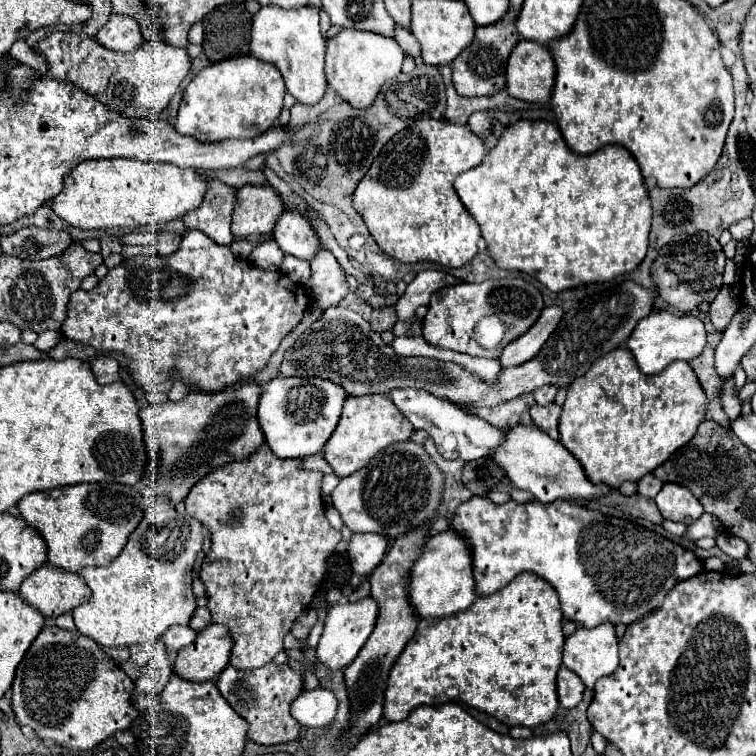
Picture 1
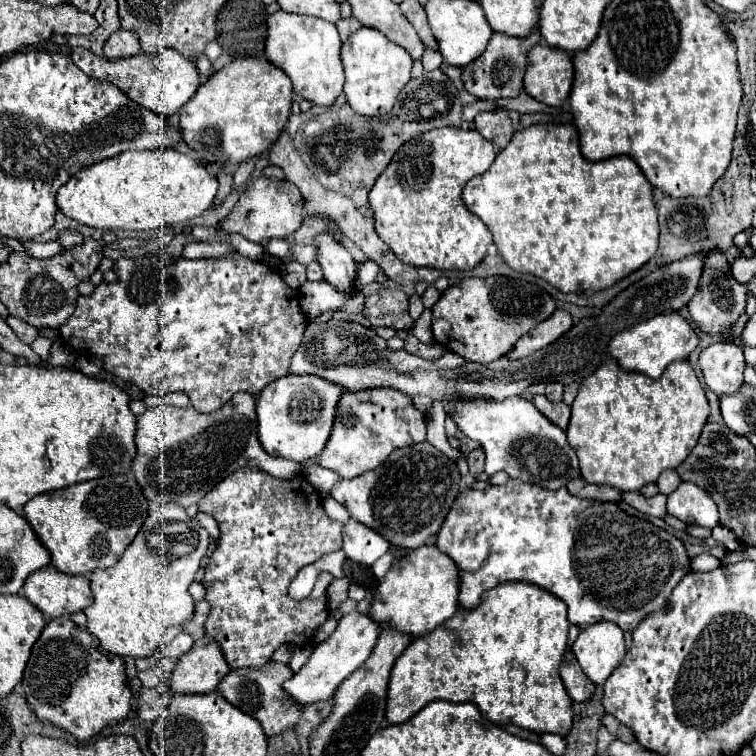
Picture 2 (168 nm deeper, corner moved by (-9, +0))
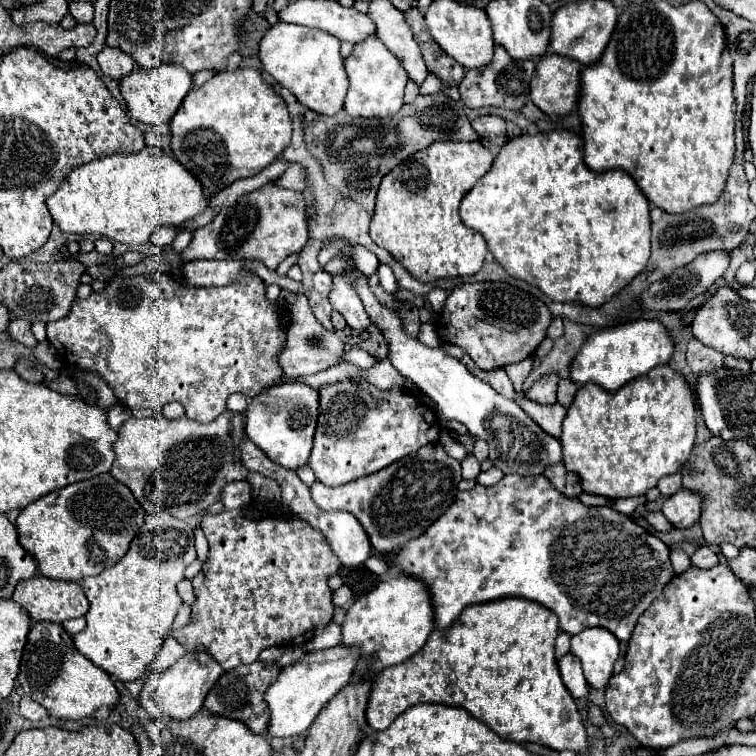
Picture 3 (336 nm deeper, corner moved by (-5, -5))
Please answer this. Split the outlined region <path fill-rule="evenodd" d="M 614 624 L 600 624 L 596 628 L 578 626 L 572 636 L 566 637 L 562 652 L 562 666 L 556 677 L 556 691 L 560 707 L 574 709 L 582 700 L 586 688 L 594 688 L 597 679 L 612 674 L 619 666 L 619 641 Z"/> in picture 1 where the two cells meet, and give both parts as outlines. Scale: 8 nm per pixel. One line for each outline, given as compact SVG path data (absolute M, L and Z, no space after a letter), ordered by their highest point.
M600 624L596 628L578 626L572 636L566 637L562 652L562 665L577 674L586 688L594 688L597 679L612 674L619 666L619 641L615 635L614 624Z
M563 665L559 668L556 677L556 691L560 707L566 709L577 707L585 690L586 686L583 685L577 674L569 671Z

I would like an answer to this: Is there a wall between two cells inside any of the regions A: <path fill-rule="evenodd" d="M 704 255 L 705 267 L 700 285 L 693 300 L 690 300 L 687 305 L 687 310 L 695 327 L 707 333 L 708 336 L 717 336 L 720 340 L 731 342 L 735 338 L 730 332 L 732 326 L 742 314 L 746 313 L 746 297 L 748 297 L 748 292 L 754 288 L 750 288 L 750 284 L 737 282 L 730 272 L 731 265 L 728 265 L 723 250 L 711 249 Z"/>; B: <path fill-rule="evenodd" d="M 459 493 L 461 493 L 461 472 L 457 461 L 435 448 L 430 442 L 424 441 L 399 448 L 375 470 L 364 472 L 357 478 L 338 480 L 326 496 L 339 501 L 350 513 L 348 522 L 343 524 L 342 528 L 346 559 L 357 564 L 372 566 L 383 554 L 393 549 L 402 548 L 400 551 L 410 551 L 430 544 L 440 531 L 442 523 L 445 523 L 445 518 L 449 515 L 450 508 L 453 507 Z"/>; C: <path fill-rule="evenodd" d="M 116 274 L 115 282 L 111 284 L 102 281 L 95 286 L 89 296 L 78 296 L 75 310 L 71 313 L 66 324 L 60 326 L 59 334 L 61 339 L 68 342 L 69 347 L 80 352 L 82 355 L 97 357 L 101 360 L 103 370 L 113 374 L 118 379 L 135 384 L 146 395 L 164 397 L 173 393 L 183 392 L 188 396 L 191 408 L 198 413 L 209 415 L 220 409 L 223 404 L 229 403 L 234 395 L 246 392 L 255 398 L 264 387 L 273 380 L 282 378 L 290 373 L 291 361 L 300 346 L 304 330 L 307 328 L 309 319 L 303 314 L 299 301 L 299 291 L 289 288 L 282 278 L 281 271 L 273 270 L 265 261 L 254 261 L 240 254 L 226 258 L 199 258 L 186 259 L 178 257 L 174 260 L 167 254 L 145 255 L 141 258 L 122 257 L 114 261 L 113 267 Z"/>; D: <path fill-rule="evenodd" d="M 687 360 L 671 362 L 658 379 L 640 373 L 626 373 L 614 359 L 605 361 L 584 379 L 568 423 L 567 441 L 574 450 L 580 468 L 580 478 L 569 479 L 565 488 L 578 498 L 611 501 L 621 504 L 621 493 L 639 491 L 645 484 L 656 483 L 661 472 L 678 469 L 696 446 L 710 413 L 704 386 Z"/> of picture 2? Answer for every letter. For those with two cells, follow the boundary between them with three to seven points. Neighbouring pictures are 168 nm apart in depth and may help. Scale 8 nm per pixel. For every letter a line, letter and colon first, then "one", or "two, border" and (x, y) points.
A: one
B: two, border (350, 517), (357, 519), (381, 535), (392, 549)
C: one
D: two, border (580, 477), (590, 483), (612, 485), (620, 493)

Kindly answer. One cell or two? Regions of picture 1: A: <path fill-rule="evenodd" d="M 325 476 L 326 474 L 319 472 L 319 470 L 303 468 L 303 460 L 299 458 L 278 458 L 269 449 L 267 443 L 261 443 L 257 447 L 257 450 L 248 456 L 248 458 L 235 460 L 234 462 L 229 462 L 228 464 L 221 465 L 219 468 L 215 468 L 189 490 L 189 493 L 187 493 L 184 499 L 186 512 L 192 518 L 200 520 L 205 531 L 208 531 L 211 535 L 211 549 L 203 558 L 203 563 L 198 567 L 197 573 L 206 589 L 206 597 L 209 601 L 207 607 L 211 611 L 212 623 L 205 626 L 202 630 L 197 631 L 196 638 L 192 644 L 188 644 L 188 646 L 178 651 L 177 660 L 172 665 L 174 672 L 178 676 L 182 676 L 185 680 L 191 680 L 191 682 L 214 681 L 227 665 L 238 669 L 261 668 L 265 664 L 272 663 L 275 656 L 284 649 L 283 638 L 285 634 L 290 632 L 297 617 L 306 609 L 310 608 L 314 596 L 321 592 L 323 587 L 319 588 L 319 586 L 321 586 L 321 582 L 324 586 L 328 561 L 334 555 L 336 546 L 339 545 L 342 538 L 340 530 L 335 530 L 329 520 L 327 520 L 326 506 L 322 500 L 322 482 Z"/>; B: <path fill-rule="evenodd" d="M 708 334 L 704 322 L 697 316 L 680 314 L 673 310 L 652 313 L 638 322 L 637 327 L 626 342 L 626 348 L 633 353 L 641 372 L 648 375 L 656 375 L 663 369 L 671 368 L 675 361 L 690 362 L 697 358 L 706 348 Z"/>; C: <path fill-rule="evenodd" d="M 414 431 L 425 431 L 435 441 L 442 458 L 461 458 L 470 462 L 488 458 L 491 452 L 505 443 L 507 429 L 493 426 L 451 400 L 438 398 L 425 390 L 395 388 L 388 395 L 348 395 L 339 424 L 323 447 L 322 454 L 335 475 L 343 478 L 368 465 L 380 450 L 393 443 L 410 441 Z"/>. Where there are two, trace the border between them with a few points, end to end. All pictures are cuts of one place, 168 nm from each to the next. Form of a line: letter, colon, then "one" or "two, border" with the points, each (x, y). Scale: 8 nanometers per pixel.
A: two, border (212, 623), (224, 623), (230, 632), (233, 643), (228, 659), (229, 664)
B: one
C: two, border (388, 395), (392, 403), (408, 420), (414, 430)

